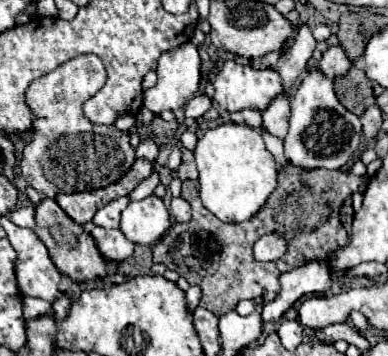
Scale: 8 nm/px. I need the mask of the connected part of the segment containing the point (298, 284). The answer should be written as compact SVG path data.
M314 261L280 275L280 295L262 309L262 319L278 323L280 317L304 295L322 295L330 291L330 269L326 261Z

